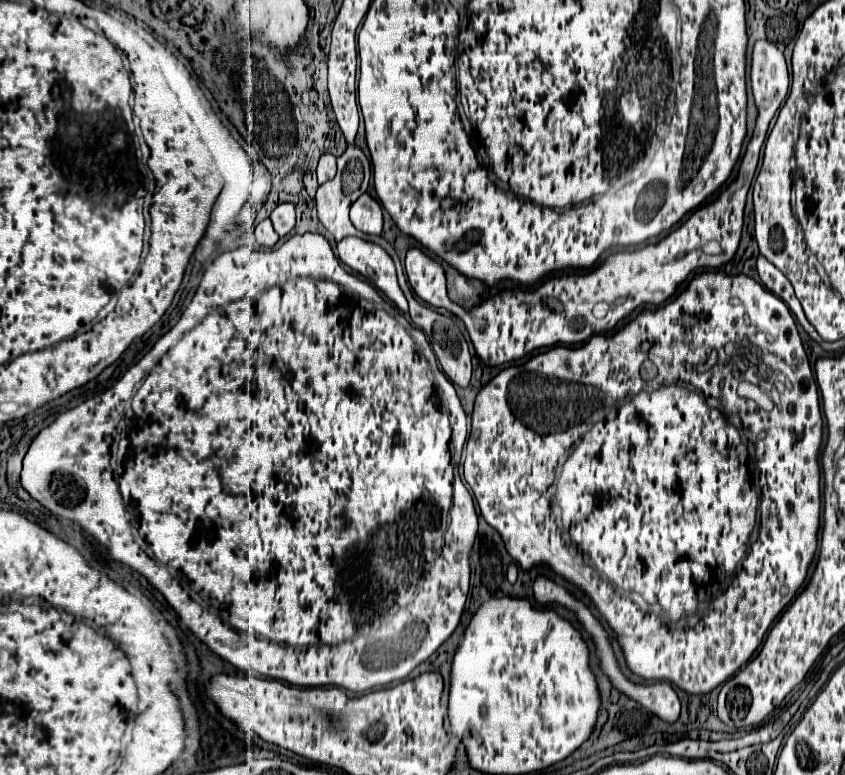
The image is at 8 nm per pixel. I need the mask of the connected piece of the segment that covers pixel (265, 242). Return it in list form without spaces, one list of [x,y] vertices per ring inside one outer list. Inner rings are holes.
[[[263,220],[263,222],[257,224],[255,238],[257,238],[257,244],[263,246],[263,248],[273,248],[275,242],[279,240],[279,236],[275,234],[275,230],[271,226],[271,220]]]

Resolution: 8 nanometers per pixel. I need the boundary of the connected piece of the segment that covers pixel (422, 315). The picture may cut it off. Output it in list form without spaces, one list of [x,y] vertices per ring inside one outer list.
[[[401,282],[401,288],[403,288],[405,298],[409,300],[409,316],[411,316],[413,324],[419,326],[425,332],[425,336],[427,336],[427,340],[429,340],[429,344],[431,344],[441,368],[443,368],[443,372],[447,374],[447,378],[453,384],[457,384],[461,388],[467,388],[469,380],[471,380],[473,364],[471,364],[471,354],[469,354],[469,346],[467,346],[467,340],[465,340],[463,332],[459,330],[459,326],[449,316],[439,314],[439,312],[427,308],[427,306],[423,306],[423,302],[415,298],[415,294],[413,294],[413,290],[411,290],[411,286],[407,282]]]

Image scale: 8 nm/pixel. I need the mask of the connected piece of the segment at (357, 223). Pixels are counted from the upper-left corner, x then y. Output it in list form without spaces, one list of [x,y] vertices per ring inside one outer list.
[[[369,194],[359,196],[359,200],[351,206],[351,222],[357,230],[379,236],[383,228],[383,212],[379,202]]]

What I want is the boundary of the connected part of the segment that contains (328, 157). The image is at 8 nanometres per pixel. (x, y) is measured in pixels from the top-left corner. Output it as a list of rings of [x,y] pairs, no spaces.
[[[323,154],[323,156],[319,158],[319,164],[317,164],[317,178],[319,178],[319,184],[325,184],[327,180],[331,180],[335,172],[337,172],[335,156],[333,156],[333,154]]]

